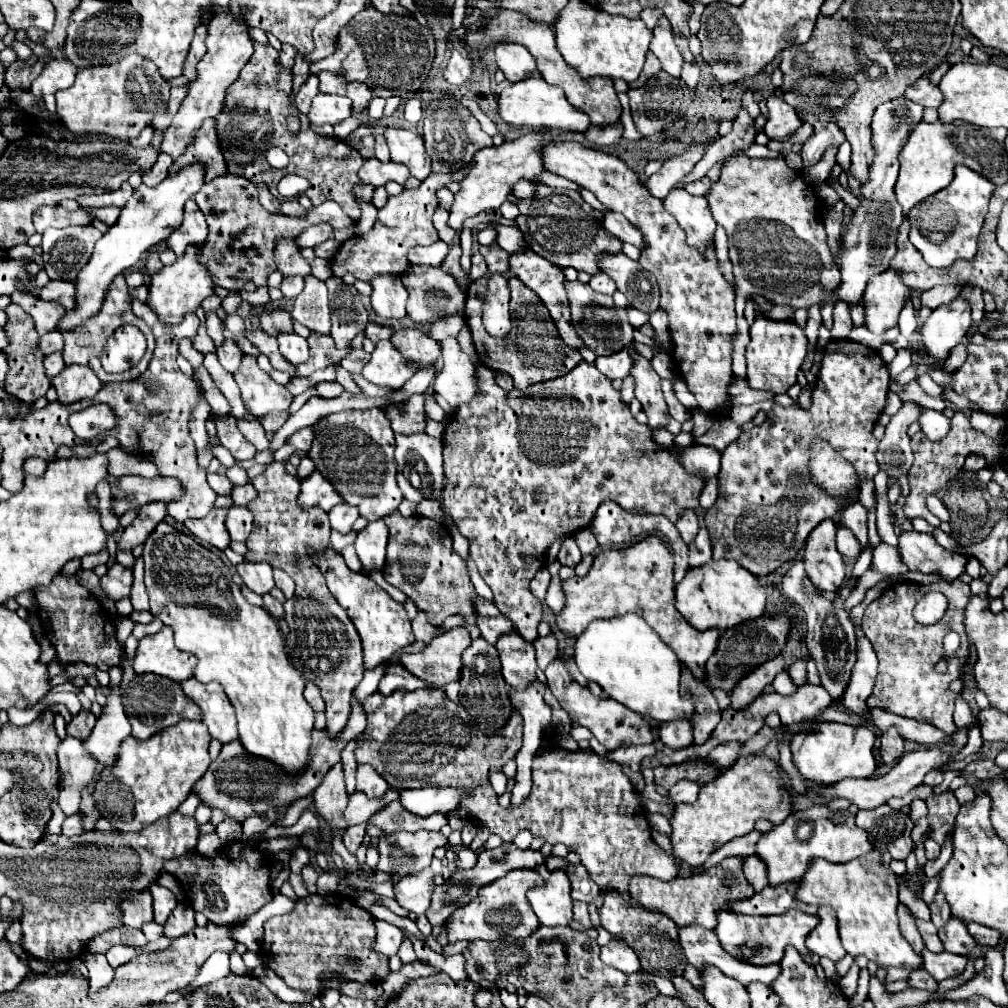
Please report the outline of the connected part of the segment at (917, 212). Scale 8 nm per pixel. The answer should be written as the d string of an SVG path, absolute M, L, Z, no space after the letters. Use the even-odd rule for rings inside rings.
M967 166L955 168L955 180L941 192L929 196L927 200L913 206L907 214L911 224L909 240L923 254L925 262L933 268L949 268L955 260L971 260L977 252L977 238L983 226L989 198L995 184Z

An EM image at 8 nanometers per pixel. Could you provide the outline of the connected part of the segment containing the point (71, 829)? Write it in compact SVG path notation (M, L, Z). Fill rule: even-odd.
M73 814L69 816L65 822L63 822L63 830L61 830L63 836L77 836L81 834L81 826L79 826L79 814Z

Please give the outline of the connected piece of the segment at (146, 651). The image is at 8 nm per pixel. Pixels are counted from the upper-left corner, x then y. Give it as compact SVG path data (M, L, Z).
M163 626L155 636L139 640L133 670L135 674L153 672L173 682L183 682L193 676L195 664L197 664L195 656L177 650L173 644L171 628Z

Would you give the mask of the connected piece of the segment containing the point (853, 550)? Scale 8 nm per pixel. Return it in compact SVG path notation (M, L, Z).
M847 528L837 530L837 550L841 552L841 556L847 556L847 558L859 556L859 544L855 544L855 536L851 536Z

